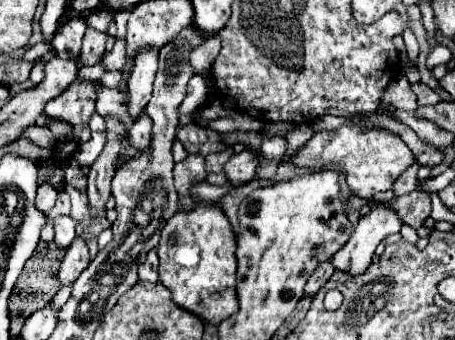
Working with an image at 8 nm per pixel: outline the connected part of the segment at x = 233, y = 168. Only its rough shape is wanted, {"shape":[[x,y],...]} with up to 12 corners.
{"shape":[[244,148],[226,162],[226,176],[232,184],[254,178],[258,156]]}

